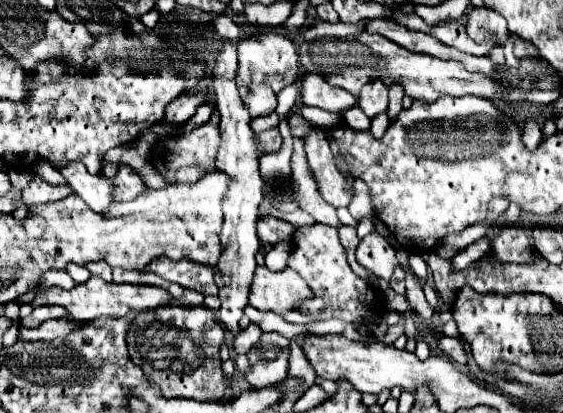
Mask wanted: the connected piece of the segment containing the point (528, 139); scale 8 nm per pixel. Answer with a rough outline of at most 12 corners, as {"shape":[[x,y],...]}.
{"shape":[[527,117],[523,143],[533,151],[539,145],[541,125],[535,117]]}

